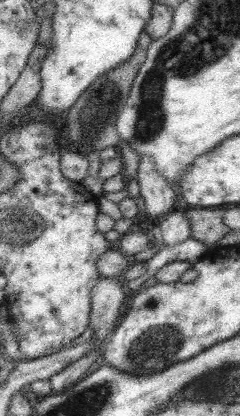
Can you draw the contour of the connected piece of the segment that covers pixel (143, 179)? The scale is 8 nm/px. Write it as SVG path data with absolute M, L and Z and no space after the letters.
M140 155L136 177L146 218L156 222L173 210L176 204L174 187L156 170L152 157Z

